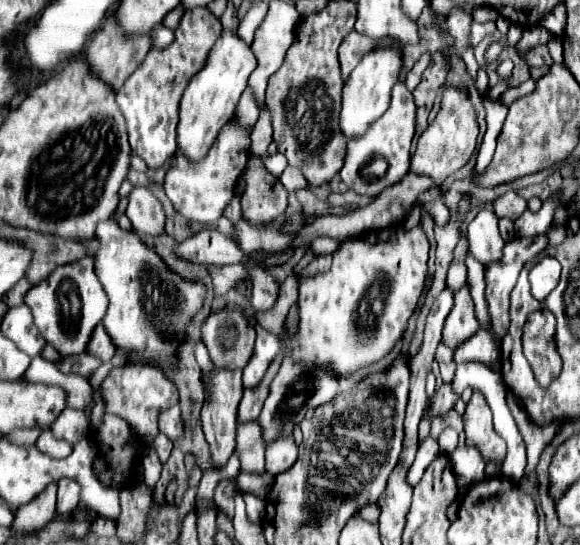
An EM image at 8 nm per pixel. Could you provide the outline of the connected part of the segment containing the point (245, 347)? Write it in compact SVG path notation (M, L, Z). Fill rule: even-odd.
M227 304L225 308L211 312L201 328L203 344L209 356L219 368L245 368L253 354L255 330L247 322L243 308Z

